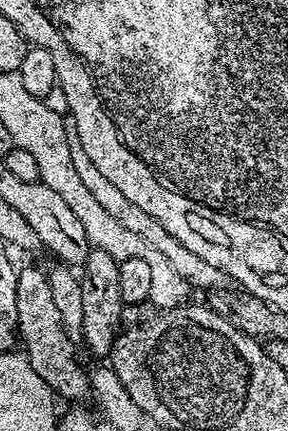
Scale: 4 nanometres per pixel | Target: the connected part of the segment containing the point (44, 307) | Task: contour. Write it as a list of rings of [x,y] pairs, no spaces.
[[[38,269],[17,270],[16,311],[18,312],[18,337],[26,358],[32,363],[32,371],[48,383],[50,390],[66,403],[82,403],[91,396],[90,379],[87,370],[74,362],[75,342],[68,339],[64,323],[60,323],[60,314],[55,306],[52,290],[48,288],[45,272]]]

